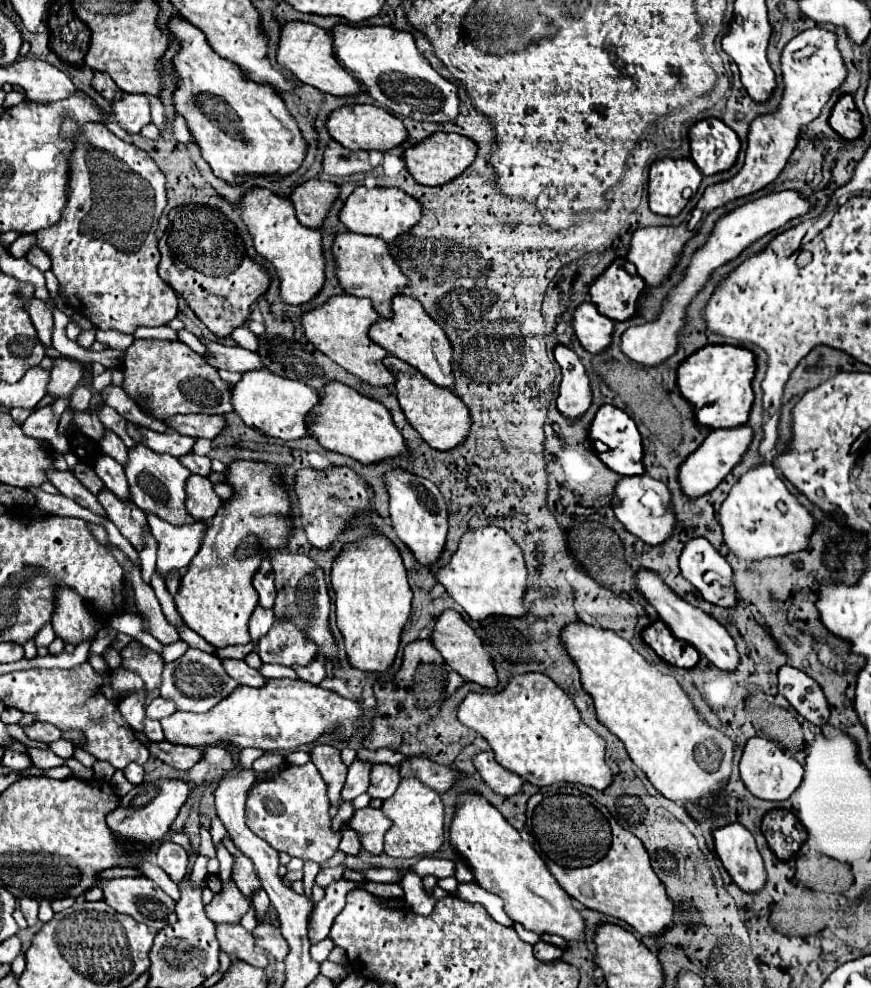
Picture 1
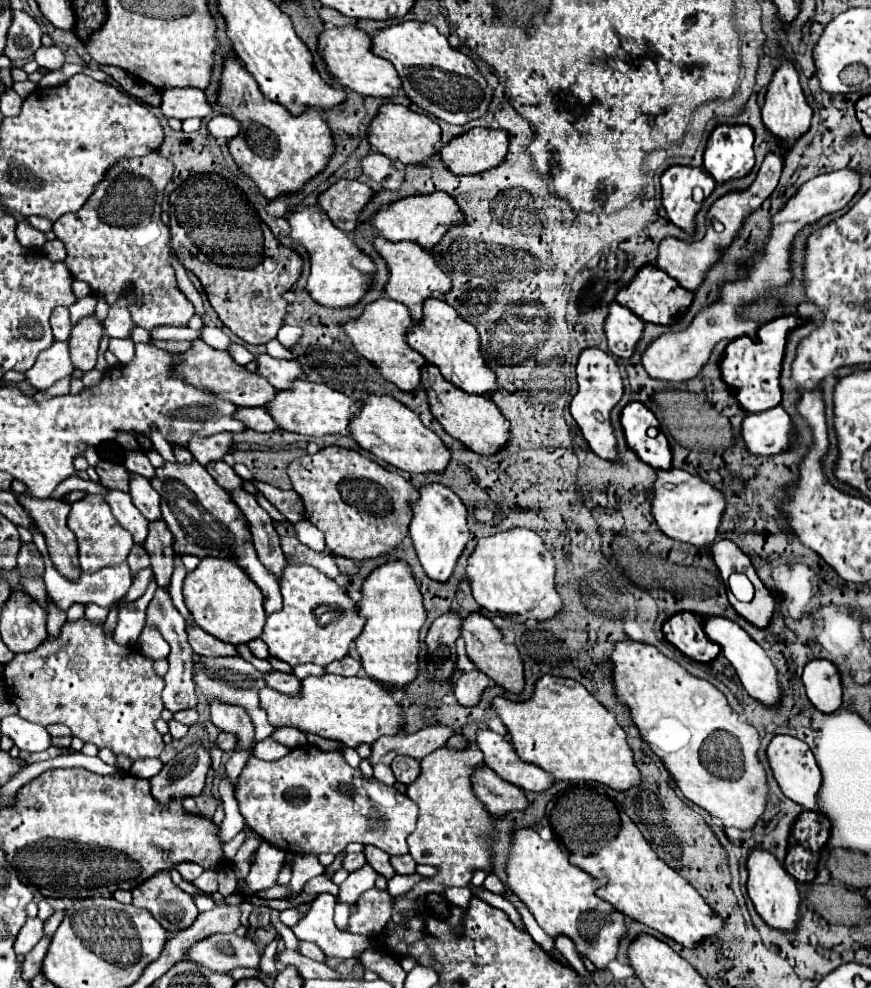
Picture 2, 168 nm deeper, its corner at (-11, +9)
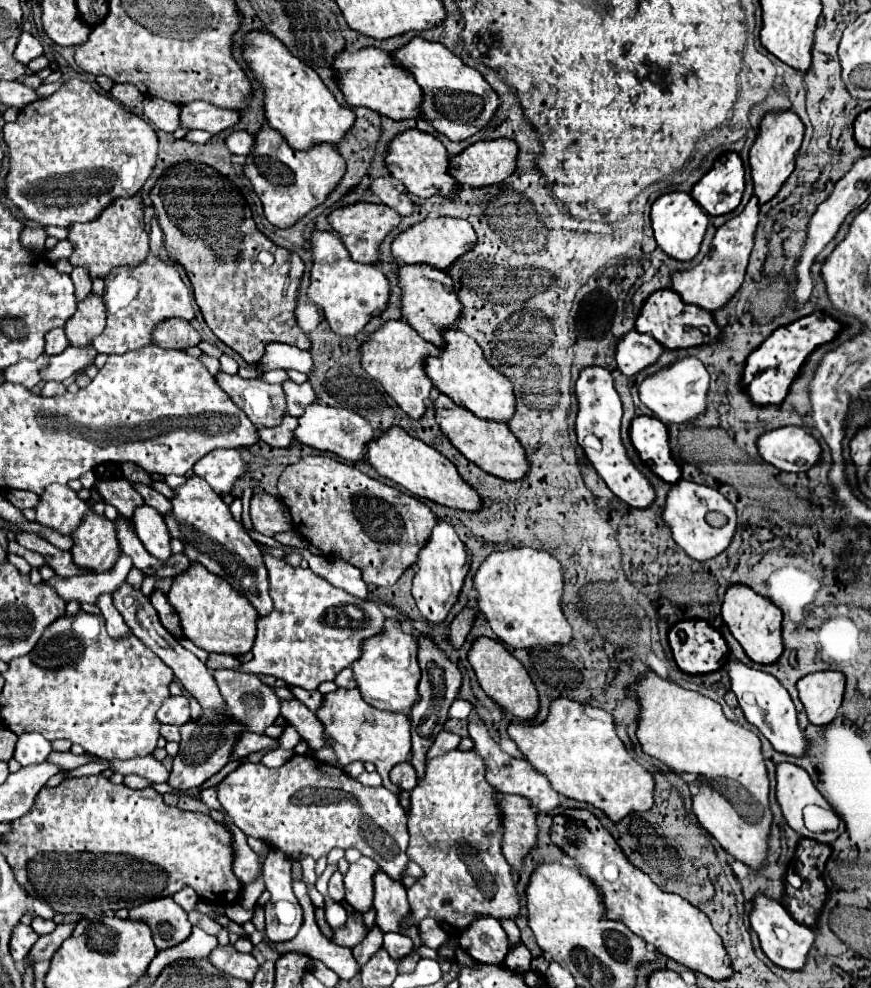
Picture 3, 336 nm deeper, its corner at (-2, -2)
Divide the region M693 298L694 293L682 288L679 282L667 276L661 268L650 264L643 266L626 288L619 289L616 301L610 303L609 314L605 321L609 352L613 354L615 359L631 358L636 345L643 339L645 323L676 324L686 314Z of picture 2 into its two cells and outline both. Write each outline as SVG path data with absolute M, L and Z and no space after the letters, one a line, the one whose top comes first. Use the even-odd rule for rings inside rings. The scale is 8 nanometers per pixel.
M647 264L639 269L639 272L631 279L626 288L621 288L617 292L616 302L627 308L635 316L644 320L644 323L653 322L654 324L676 324L686 310L692 304L694 293L686 288L682 288L679 282L667 276L661 268L656 265Z
M614 301L610 303L605 321L605 334L609 352L615 359L631 358L644 334L644 320Z

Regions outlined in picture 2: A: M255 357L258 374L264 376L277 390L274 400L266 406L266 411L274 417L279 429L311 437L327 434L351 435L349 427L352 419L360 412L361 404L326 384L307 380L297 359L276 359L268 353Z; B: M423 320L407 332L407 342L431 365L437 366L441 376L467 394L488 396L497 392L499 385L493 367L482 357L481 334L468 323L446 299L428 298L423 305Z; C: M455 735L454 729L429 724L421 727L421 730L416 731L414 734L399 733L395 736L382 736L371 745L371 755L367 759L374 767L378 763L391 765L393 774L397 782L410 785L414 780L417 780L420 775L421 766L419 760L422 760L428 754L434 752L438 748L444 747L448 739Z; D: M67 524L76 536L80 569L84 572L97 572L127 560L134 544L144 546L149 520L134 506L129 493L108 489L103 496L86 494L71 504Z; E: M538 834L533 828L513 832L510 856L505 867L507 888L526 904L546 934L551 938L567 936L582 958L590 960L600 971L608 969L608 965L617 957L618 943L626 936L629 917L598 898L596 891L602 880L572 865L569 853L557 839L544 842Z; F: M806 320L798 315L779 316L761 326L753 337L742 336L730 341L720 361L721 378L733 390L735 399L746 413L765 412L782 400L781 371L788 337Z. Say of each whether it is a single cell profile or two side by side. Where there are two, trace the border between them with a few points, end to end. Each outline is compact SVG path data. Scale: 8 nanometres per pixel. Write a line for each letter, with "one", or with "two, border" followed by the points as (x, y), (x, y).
A: two, border (305, 378), (295, 379), (289, 388), (282, 388), (277, 391)
B: one
C: two, border (418, 761), (410, 755), (401, 754), (391, 764)
D: two, border (104, 495), (103, 497), (109, 506), (111, 514), (132, 536), (135, 543)
E: one
F: one

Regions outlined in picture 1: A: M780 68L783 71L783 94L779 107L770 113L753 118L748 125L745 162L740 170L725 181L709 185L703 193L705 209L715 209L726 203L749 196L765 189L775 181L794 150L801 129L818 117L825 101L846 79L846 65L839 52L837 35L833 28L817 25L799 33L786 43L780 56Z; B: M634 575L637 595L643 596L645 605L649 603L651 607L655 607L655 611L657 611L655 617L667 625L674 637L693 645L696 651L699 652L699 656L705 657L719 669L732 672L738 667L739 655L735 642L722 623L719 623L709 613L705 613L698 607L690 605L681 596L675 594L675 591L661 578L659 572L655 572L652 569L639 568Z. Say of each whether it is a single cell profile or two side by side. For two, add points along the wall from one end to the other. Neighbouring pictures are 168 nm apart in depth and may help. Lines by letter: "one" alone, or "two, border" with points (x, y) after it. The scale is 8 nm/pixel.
A: one
B: one

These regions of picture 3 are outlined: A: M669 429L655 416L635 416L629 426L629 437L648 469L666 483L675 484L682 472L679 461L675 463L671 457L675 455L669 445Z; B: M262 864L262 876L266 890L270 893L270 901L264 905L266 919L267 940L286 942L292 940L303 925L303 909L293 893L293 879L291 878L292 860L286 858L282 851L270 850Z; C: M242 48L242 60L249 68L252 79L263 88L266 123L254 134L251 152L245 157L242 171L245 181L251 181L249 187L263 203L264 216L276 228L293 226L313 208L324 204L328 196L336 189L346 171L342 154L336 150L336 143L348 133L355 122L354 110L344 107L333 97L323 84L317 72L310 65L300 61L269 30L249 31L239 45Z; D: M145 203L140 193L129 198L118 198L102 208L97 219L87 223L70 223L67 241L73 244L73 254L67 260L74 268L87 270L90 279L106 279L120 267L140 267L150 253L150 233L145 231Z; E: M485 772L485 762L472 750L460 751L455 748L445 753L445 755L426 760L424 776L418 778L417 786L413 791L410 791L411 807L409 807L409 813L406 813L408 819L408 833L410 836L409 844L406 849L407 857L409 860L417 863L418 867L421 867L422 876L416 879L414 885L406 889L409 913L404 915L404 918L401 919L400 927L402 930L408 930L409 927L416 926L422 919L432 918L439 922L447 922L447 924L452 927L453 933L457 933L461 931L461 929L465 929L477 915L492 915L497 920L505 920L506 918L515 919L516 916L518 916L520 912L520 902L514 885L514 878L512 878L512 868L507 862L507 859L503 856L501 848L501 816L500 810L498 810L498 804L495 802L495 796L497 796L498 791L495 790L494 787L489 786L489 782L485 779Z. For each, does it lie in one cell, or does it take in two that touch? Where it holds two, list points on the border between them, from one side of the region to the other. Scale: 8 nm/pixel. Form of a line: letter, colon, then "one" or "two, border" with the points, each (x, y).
A: one
B: one
C: two, border (266, 123), (272, 126), (294, 148), (306, 149), (316, 142), (329, 142), (335, 146)
D: one
E: one

